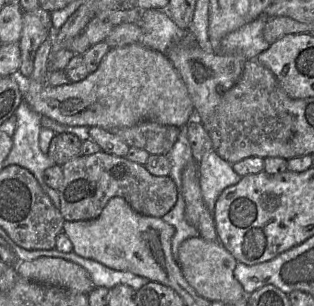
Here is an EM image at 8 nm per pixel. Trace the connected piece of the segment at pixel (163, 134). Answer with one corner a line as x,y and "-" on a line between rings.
144,121
110,132
120,137
130,147
143,149
150,155
167,155
177,141
180,129
172,125

